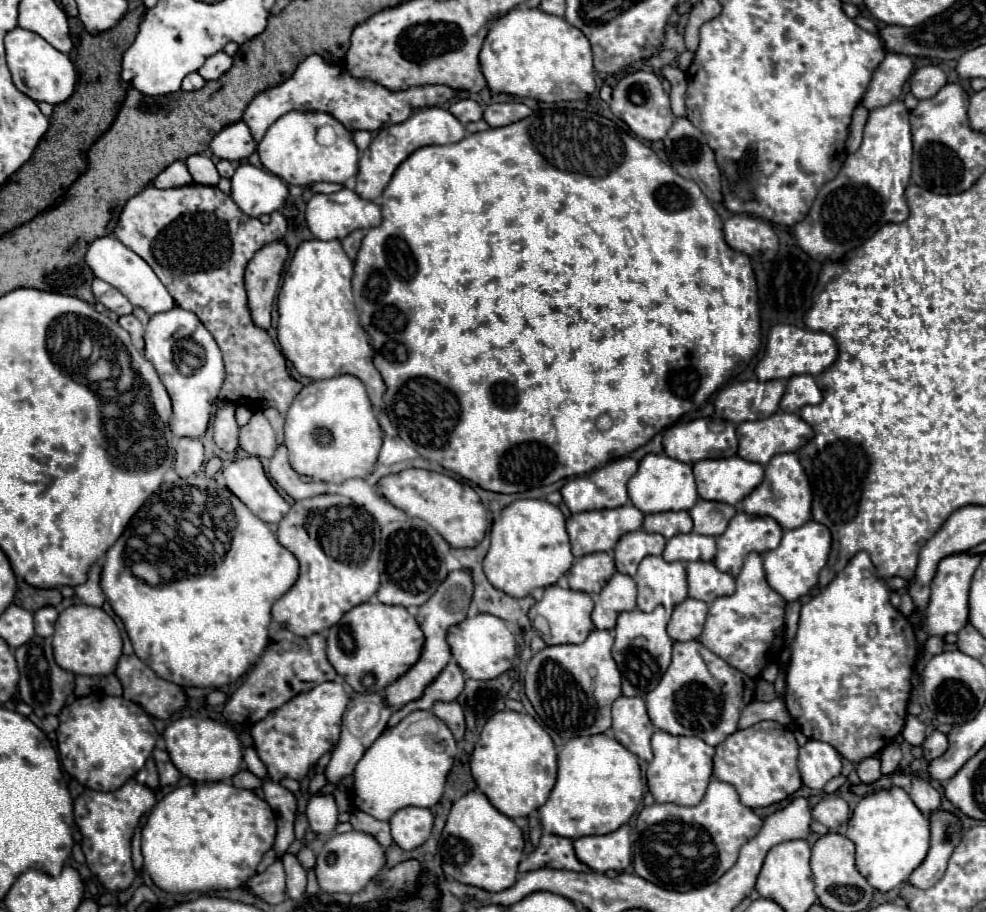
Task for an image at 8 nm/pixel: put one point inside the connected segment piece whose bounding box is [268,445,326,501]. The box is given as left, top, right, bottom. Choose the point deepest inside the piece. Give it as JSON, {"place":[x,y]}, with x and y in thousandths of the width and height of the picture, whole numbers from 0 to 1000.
{"place":[301,534]}

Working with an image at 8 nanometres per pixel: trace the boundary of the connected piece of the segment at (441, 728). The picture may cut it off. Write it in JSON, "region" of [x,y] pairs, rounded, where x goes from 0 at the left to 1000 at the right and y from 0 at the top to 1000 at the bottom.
{"region":[[[418,780],[404,795],[391,797],[359,841],[359,887],[394,900],[404,887],[442,883],[450,870],[460,828],[458,802],[438,780]]]}

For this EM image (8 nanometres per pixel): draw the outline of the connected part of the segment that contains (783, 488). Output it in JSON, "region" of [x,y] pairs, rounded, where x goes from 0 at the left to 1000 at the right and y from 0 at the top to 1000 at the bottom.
{"region":[[[803,497],[787,499],[785,503],[781,503],[781,508],[775,510],[775,527],[753,549],[753,556],[759,565],[781,565],[793,580],[807,580],[819,573],[824,569],[822,554],[822,530],[811,505]]]}

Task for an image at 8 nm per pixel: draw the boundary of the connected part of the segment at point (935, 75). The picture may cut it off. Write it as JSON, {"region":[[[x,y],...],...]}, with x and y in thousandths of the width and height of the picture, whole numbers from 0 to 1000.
{"region":[[[937,71],[923,84],[923,100],[929,109],[943,109],[943,104],[949,104],[955,93],[959,93],[959,82],[949,71]]]}

